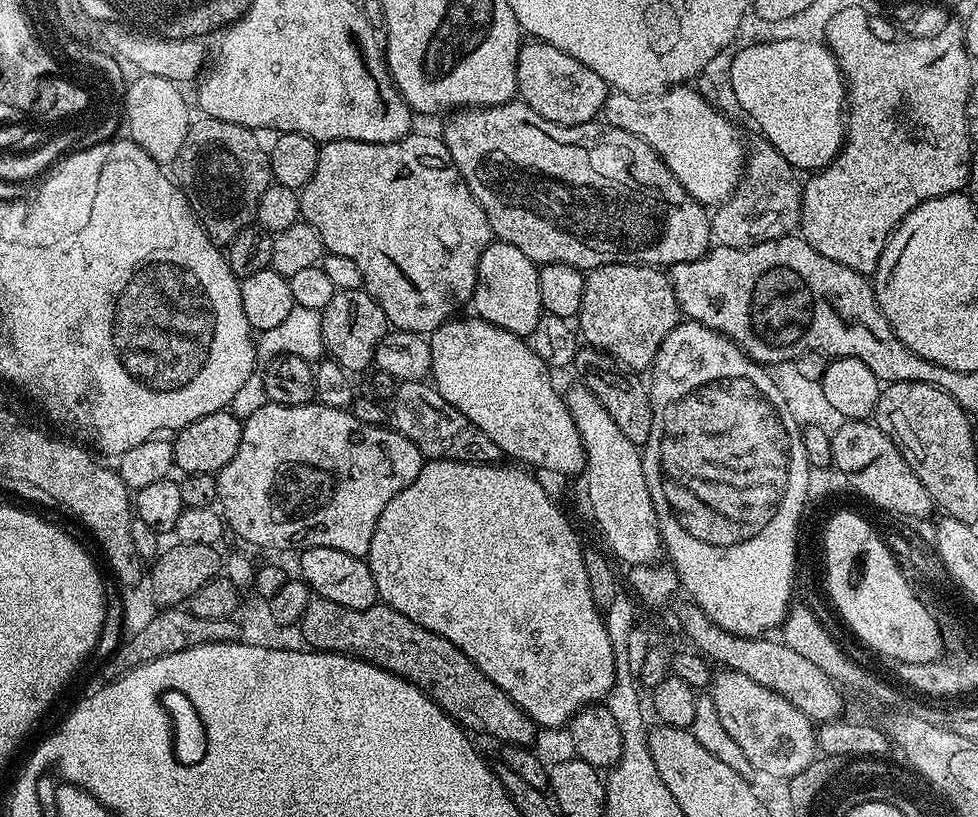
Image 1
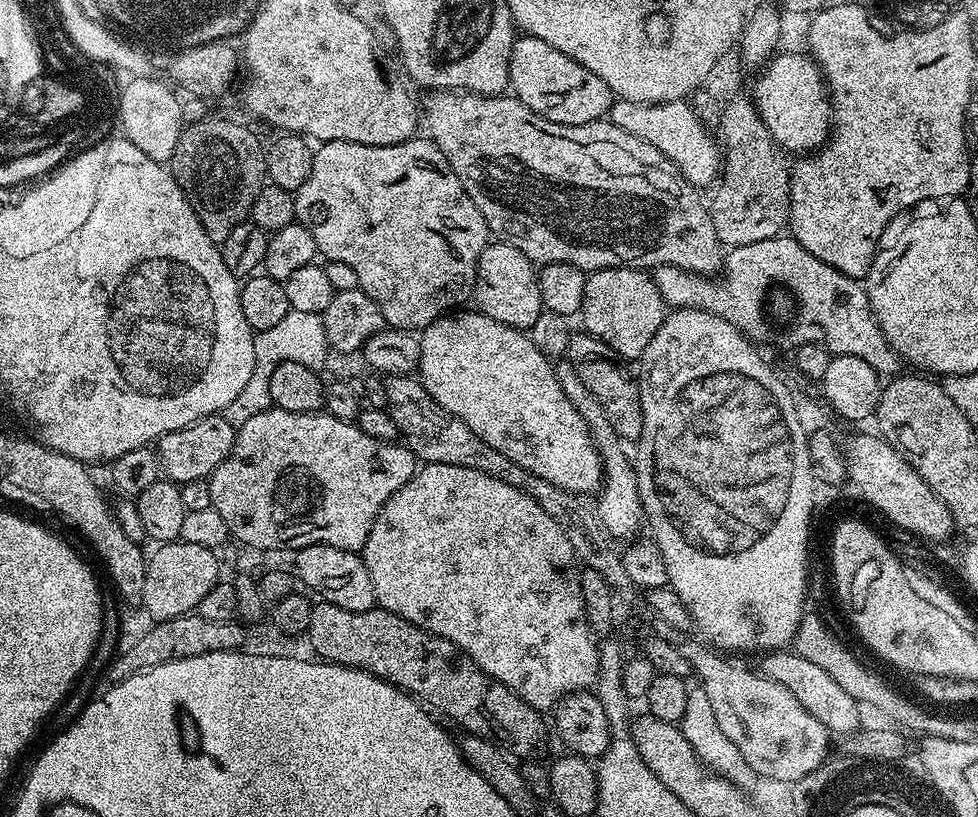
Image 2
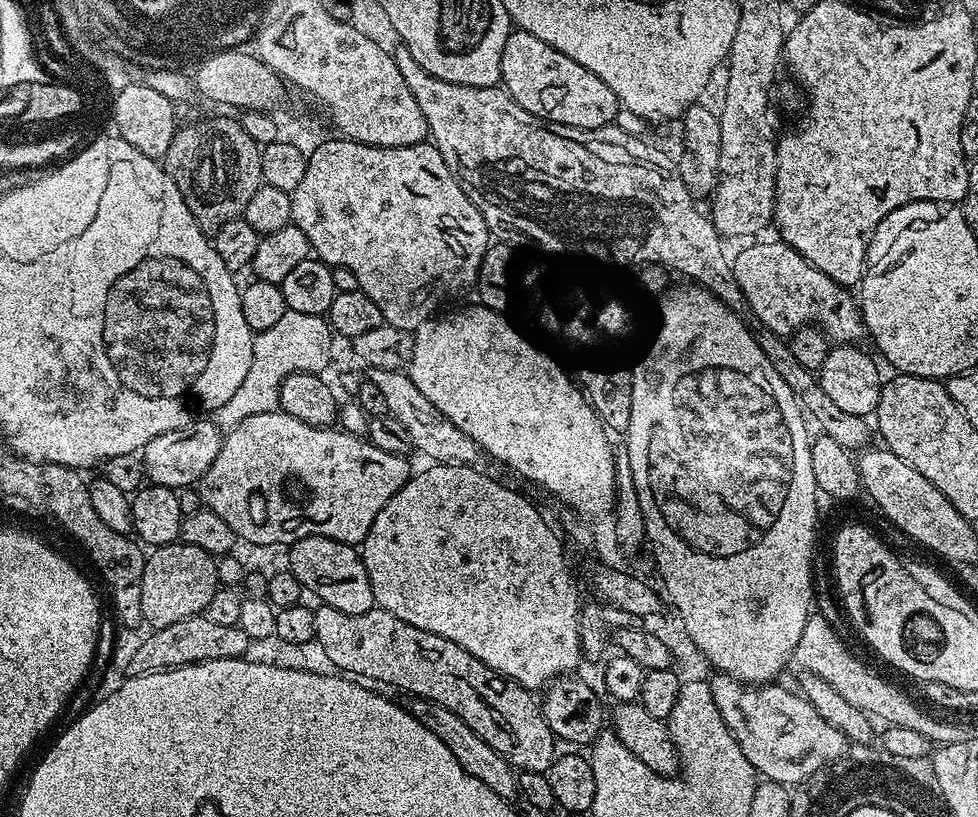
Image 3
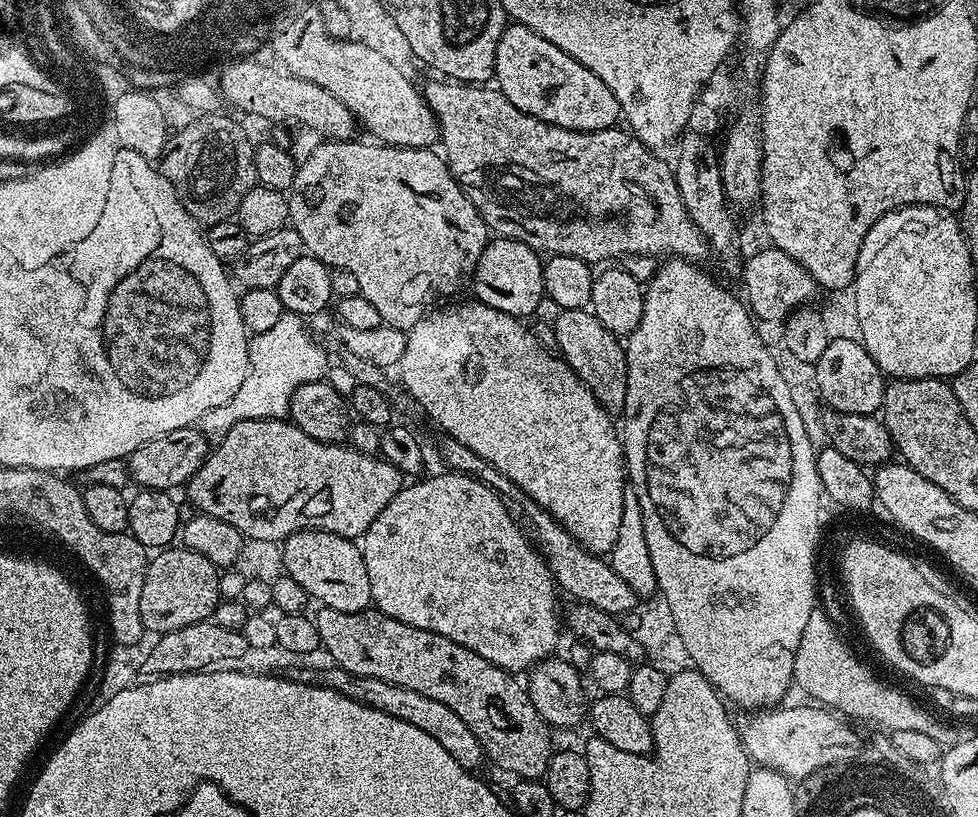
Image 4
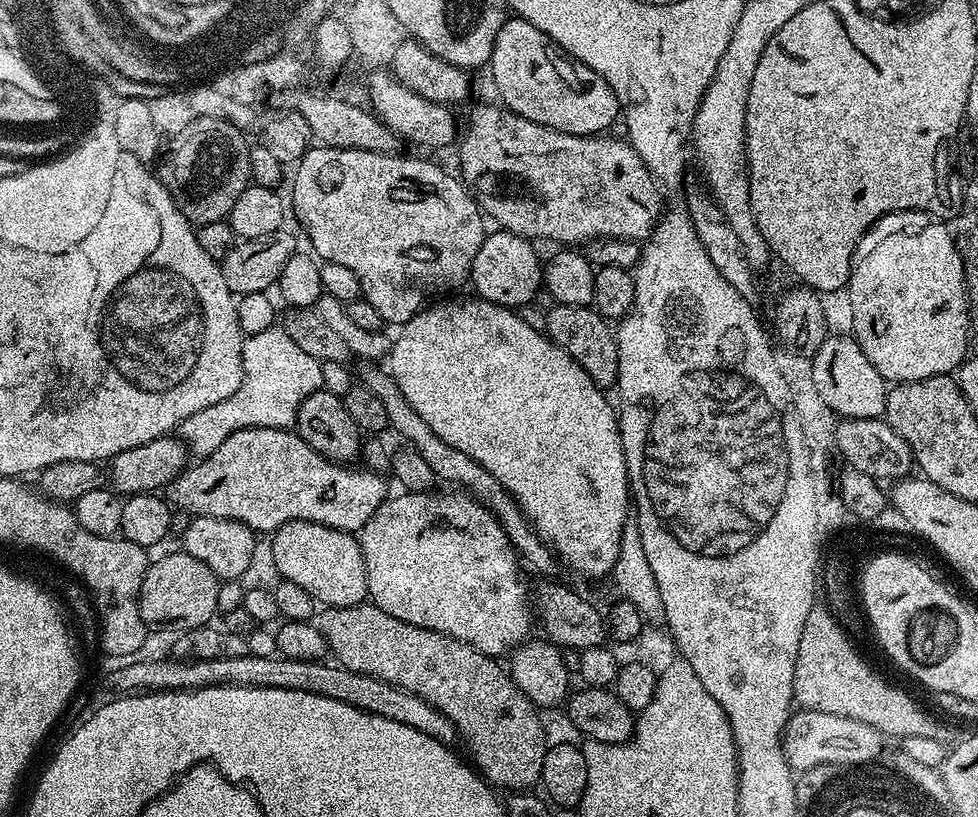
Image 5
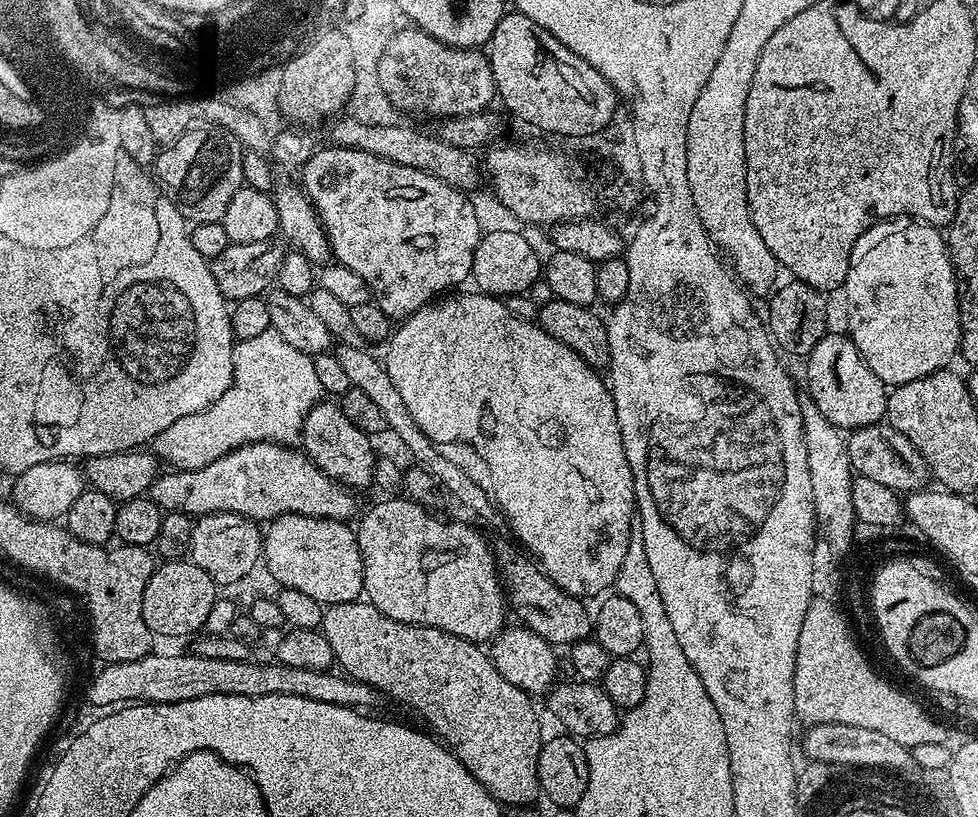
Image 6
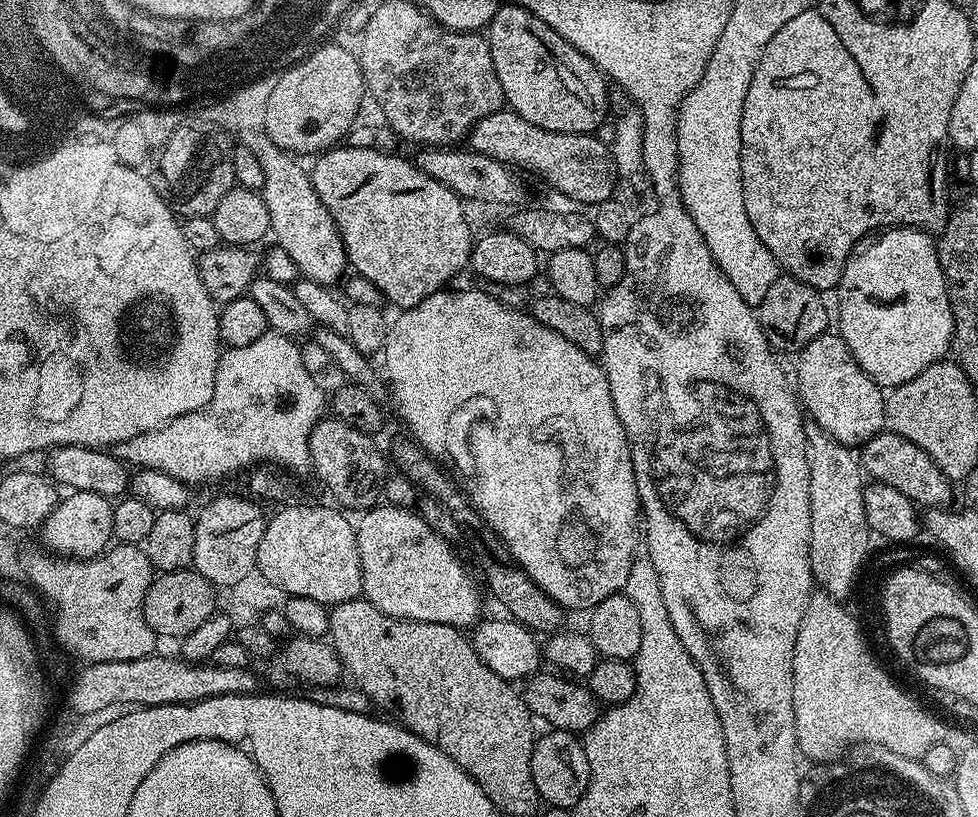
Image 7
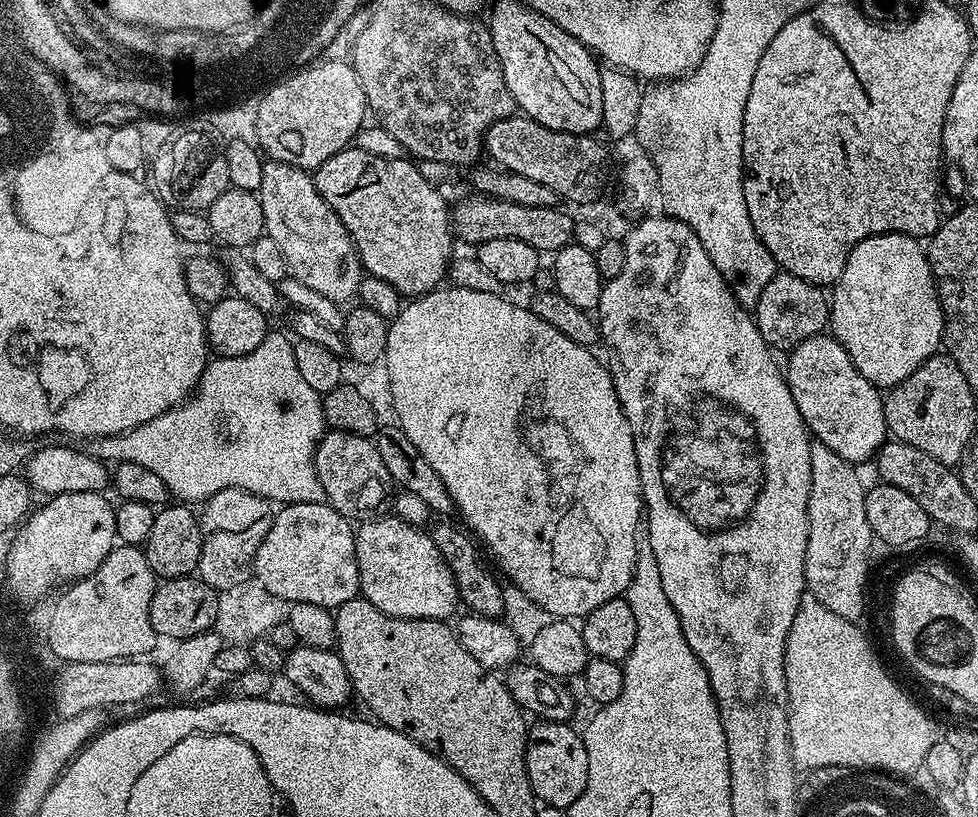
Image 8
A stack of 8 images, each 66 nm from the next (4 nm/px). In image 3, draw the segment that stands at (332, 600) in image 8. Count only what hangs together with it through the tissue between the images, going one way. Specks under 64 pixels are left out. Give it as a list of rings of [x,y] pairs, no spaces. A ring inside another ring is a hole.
[[[307,536],[291,545],[288,553],[294,578],[298,578],[305,593],[313,592],[320,604],[329,604],[334,606],[334,610],[342,610],[346,614],[366,614],[366,610],[375,605],[374,590],[370,590],[366,566],[353,545],[325,536]]]

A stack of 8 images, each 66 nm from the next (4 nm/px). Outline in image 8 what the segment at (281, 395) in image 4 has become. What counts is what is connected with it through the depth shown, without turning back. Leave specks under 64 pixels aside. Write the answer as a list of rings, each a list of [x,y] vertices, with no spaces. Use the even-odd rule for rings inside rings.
[[[272,330],[269,331],[266,338],[262,338],[262,342],[258,342],[258,346],[254,346],[254,350],[250,350],[250,354],[216,356],[209,359],[196,391],[183,404],[179,404],[177,408],[171,408],[169,412],[164,412],[158,418],[154,418],[134,430],[122,433],[121,436],[101,436],[93,439],[91,441],[92,445],[90,445],[92,455],[100,457],[105,462],[133,460],[138,466],[146,466],[146,470],[150,470],[150,474],[158,474],[158,478],[162,482],[166,482],[169,493],[180,502],[192,502],[188,500],[206,502],[211,496],[218,494],[218,490],[241,488],[247,492],[253,492],[255,496],[261,496],[263,500],[275,502],[280,506],[285,504],[325,503],[322,482],[318,482],[318,474],[316,473],[316,441],[322,439],[326,431],[324,402],[321,393],[315,392],[302,378],[302,374],[298,374],[298,362],[294,362],[293,341],[287,335],[285,336],[280,332],[276,332],[276,330]]]

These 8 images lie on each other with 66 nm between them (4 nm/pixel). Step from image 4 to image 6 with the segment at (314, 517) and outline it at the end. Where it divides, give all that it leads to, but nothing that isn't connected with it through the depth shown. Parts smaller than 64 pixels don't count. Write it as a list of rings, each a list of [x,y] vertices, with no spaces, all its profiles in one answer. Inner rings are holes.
[[[255,440],[253,444],[243,444],[222,458],[202,466],[198,470],[164,470],[148,487],[149,500],[154,501],[160,511],[181,512],[193,518],[209,516],[212,512],[233,512],[257,522],[271,522],[286,514],[306,514],[318,518],[351,521],[357,515],[353,489],[346,488],[336,480],[331,480],[303,451],[286,444],[271,444],[265,440]]]

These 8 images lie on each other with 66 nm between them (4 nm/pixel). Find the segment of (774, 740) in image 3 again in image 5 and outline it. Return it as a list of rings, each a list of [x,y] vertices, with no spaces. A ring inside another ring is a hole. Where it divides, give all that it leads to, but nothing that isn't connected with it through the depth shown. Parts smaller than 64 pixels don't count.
[[[801,709],[788,721],[784,731],[784,752],[795,771],[803,772],[826,763],[861,766],[872,763],[884,748],[883,732],[868,723],[825,711]]]

